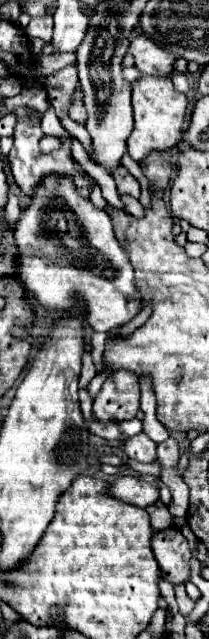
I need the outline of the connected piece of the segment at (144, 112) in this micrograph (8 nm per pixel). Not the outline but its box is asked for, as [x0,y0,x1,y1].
[127,76,187,162]

